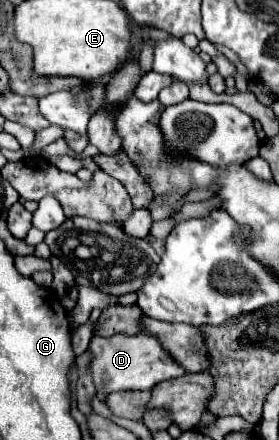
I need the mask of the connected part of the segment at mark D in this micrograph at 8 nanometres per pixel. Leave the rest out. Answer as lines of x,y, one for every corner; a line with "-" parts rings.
145,333
137,335
113,335
113,337
93,337
89,343
91,357
91,375
97,391
103,391
105,395
115,391
147,391
153,385
181,377
185,369
173,361
169,355
165,355
165,349
159,341
155,341
151,335

